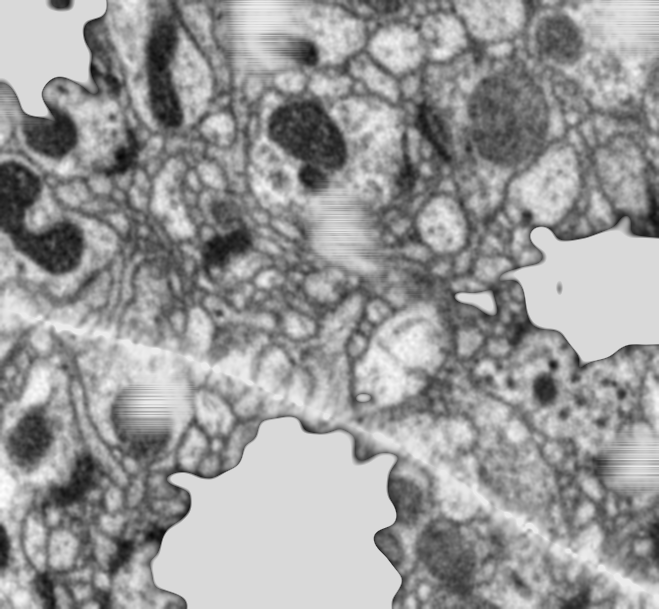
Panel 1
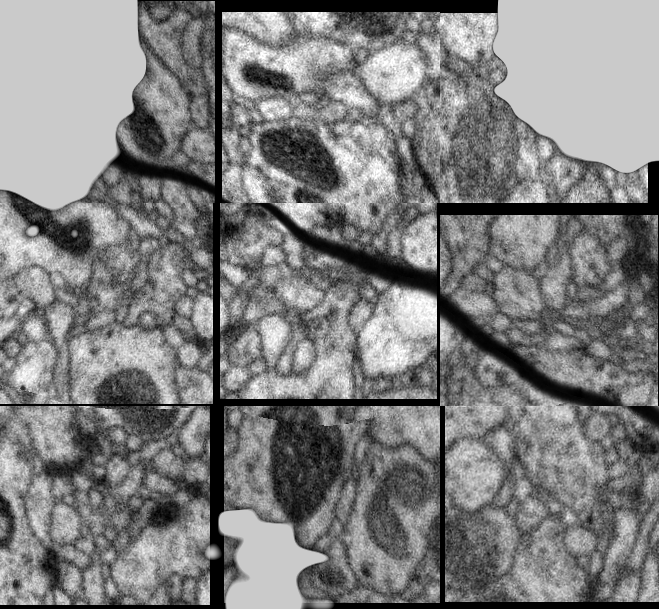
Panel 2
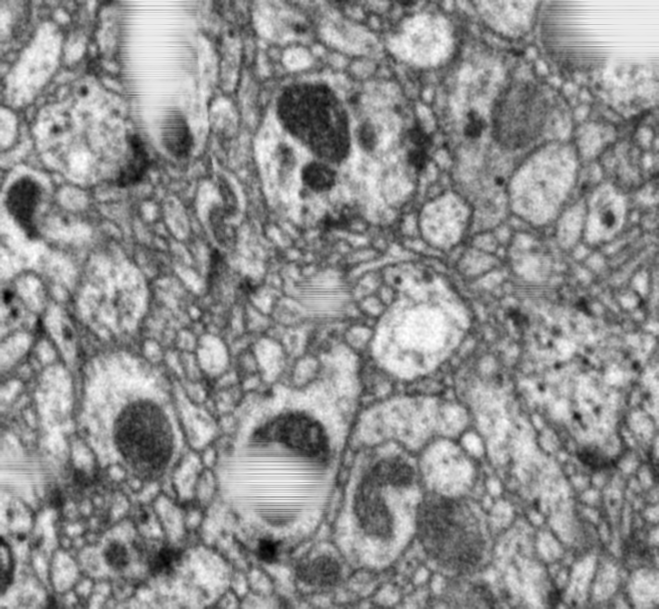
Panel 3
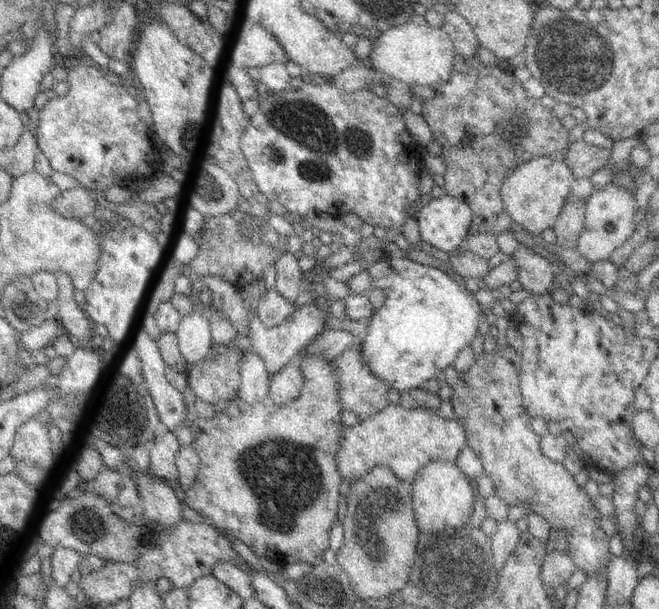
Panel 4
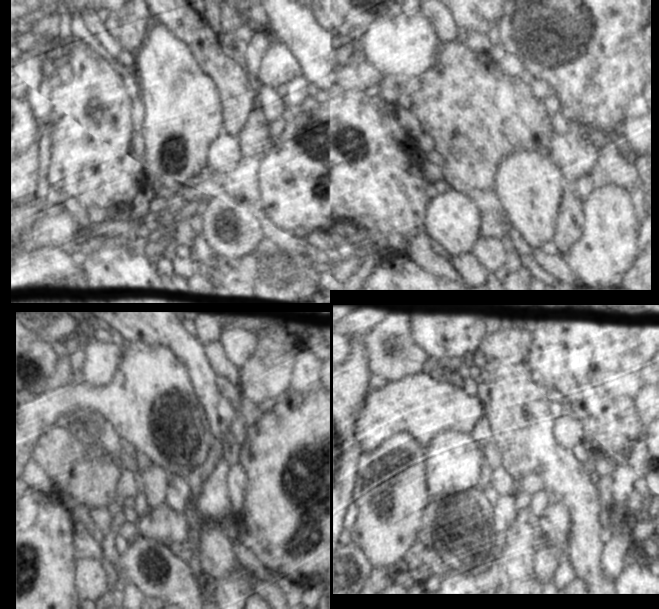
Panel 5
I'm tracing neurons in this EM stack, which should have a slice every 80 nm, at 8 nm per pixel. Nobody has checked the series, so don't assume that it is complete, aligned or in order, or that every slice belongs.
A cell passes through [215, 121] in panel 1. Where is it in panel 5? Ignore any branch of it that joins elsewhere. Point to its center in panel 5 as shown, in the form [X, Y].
[223, 155]

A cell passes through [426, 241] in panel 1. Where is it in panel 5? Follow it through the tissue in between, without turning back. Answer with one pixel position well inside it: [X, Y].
[455, 221]

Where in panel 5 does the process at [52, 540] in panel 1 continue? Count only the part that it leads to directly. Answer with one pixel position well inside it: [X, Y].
[90, 583]

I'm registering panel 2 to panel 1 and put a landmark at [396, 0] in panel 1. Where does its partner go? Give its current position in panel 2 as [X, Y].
[386, 19]

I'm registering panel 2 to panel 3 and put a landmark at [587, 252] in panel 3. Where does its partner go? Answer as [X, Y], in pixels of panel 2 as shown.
[580, 297]

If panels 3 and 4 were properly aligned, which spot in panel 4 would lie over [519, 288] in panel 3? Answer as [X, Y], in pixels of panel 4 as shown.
[517, 291]

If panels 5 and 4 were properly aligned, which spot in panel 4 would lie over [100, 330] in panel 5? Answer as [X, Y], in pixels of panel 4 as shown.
[94, 335]

